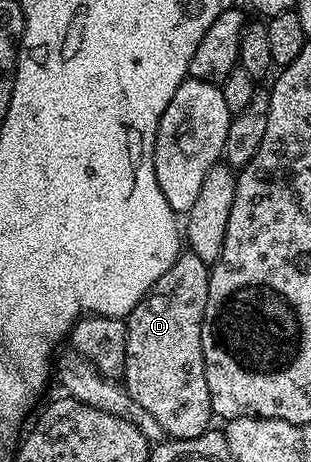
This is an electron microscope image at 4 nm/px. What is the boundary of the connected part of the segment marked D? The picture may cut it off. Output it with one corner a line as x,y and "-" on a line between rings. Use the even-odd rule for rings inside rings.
193,254
179,255
177,262
150,288
150,294
143,298
125,317
126,322
126,357
121,379
124,381
126,393
156,422
160,422
163,433
175,441
186,442
202,436
212,421
210,395
206,381
204,366
204,350
202,349
202,323
204,322
204,306
208,306
208,282
210,268

